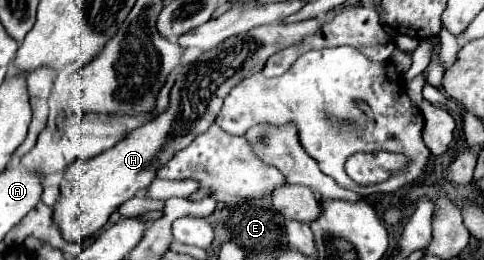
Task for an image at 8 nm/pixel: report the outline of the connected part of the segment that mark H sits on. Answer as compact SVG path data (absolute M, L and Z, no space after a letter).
M312 18L294 24L282 22L258 26L246 34L224 40L214 50L208 50L204 54L206 60L200 60L192 66L184 66L172 86L170 106L166 112L126 134L114 148L90 160L74 162L66 170L66 176L60 184L60 198L54 210L54 218L62 230L62 236L68 242L82 242L94 232L98 232L120 204L134 198L136 192L142 194L142 190L152 184L160 166L168 164L172 160L172 154L180 152L196 136L204 134L208 126L214 124L216 116L220 114L220 106L232 86L236 86L242 78L260 72L266 58L292 44L298 44L306 34L316 32L322 22L324 20Z

